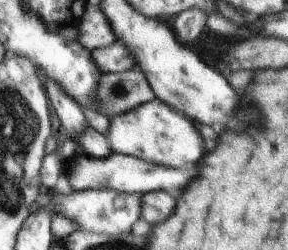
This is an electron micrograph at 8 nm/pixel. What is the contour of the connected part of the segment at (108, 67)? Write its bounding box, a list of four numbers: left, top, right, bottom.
[93,39,139,74]

